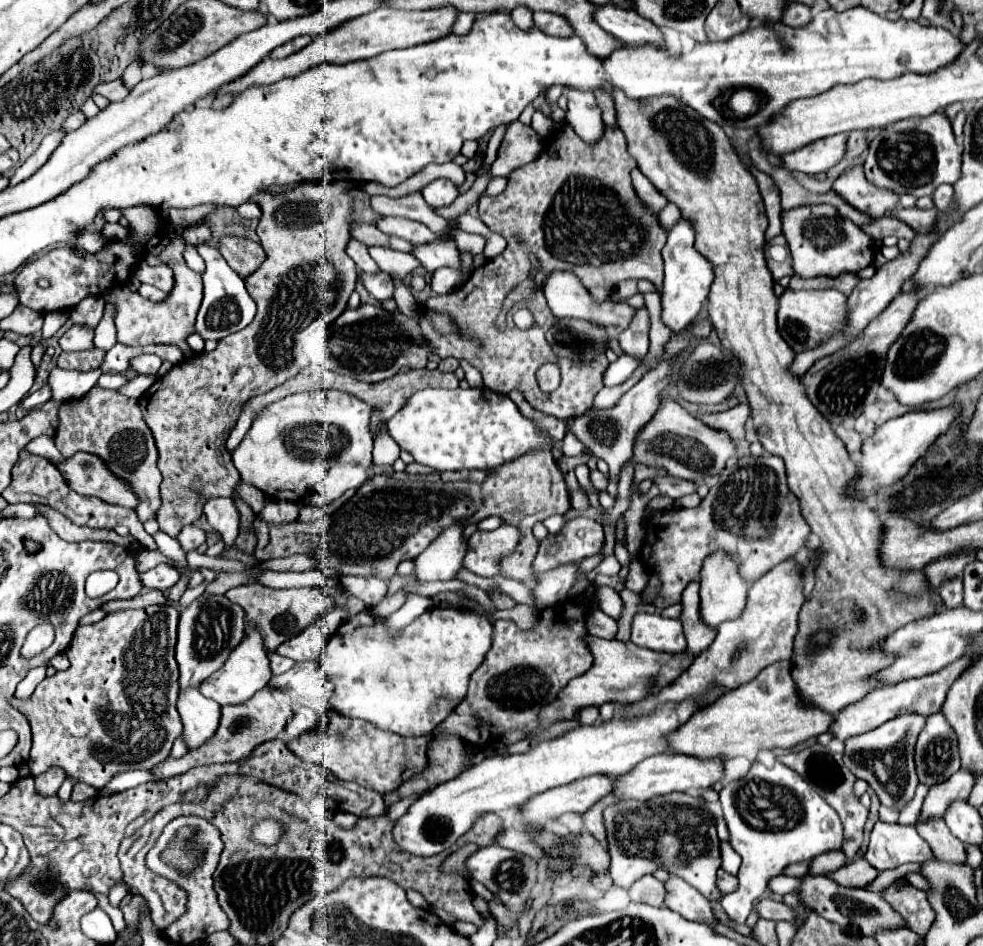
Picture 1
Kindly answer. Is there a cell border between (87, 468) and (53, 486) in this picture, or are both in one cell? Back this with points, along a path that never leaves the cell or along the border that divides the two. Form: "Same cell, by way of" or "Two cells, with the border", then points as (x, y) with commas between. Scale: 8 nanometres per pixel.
Two cells, with the border (54, 464), (56, 470), (60, 473), (60, 478), (63, 478), (63, 481), (76, 494), (85, 497), (96, 497), (111, 505), (135, 510)

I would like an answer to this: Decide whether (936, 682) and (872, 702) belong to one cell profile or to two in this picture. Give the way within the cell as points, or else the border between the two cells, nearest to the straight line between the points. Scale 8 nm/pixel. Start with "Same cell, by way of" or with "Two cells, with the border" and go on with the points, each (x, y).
Same cell, by way of (904, 694)

